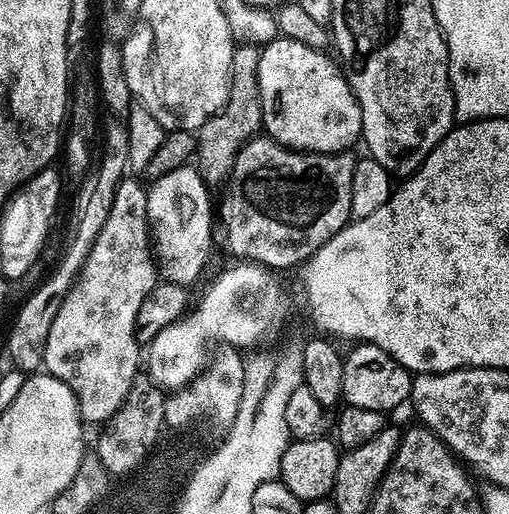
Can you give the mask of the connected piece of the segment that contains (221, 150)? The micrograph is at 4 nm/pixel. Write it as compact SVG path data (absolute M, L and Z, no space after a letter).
M236 45L230 59L228 98L210 120L196 133L195 164L209 186L219 186L232 170L236 153L261 132L264 124L264 98L258 83L258 63L262 52L259 45Z

